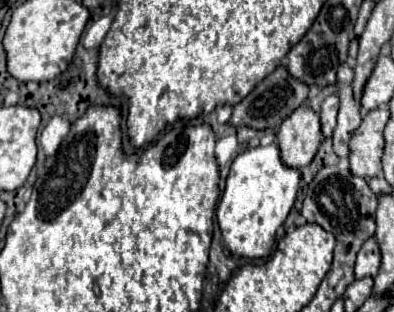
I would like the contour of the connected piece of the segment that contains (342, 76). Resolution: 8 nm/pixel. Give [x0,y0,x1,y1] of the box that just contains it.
[334,63,362,159]

